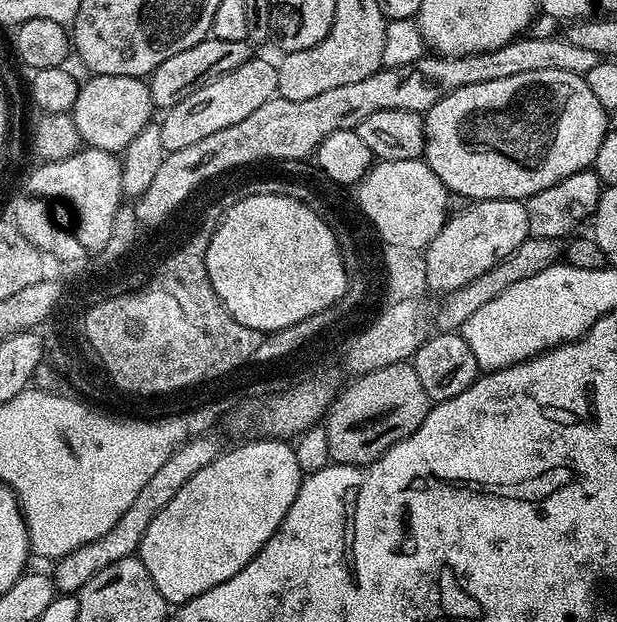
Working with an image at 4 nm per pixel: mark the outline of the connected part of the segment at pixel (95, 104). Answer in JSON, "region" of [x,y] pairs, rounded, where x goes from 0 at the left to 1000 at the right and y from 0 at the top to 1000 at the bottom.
{"region":[[[151,121],[131,133],[115,183],[138,236],[196,246],[206,233],[212,233],[212,227],[219,227],[219,220],[225,220],[225,207],[237,204],[250,190],[251,174],[233,125]]]}

